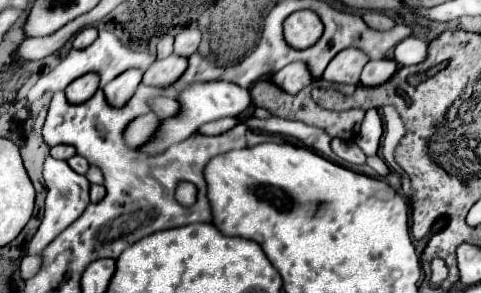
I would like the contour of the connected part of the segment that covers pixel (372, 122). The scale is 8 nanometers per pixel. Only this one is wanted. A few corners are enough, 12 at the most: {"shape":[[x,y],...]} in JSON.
{"shape":[[367,110],[357,144],[367,156],[377,154],[383,134],[379,112]]}

